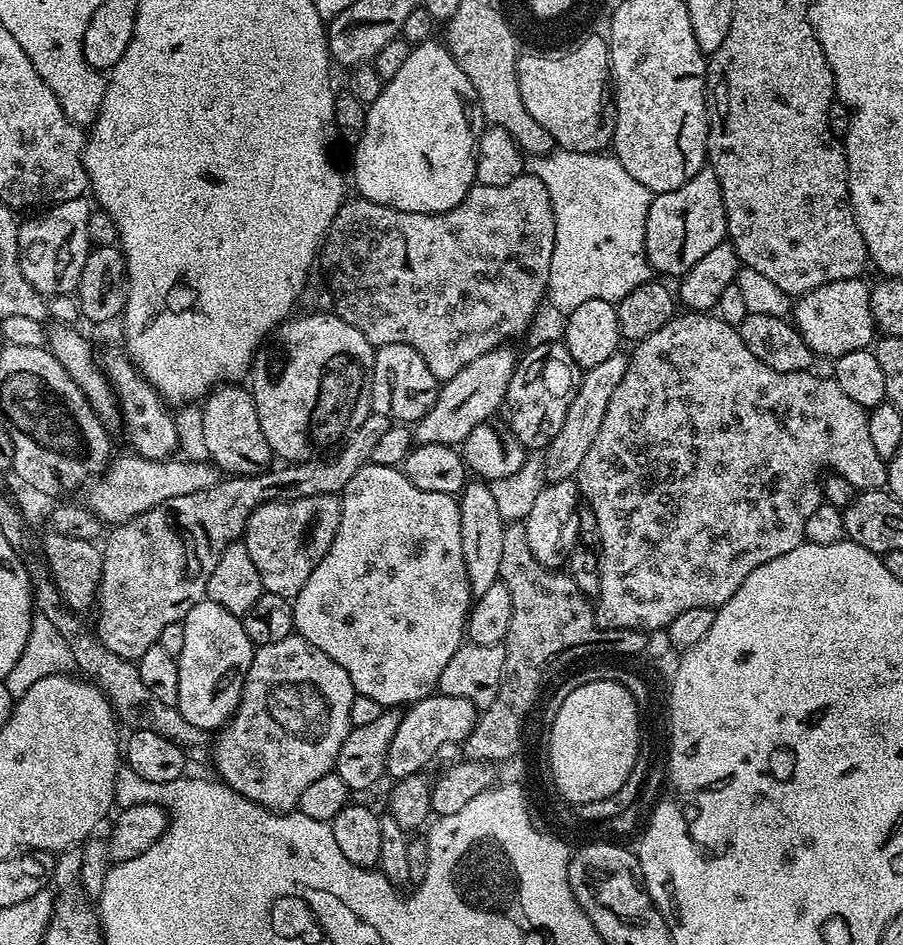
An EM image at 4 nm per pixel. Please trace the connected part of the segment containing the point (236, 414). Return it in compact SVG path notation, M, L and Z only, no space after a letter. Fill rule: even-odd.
M228 382L212 389L203 401L204 417L200 420L200 428L204 431L204 448L208 451L207 459L216 468L232 476L255 476L263 472L273 463L274 453L262 434L262 426L258 422L256 407L252 401L252 393L247 387Z

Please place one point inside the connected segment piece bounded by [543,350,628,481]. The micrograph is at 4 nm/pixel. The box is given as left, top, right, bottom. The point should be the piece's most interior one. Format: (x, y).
(584, 416)

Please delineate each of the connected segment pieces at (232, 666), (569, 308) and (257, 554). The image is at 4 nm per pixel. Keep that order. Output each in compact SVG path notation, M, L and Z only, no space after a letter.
M213 600L196 603L183 618L184 638L178 662L178 702L182 717L194 726L220 730L231 720L240 704L244 679L252 665L254 645L244 629L244 621Z
M554 150L544 156L528 156L525 173L536 176L546 186L555 214L554 254L546 300L556 311L567 316L583 302L594 300L617 304L631 290L651 280L652 267L645 254L645 230L652 193L627 173L615 155Z
M318 494L293 500L270 500L259 504L244 527L242 542L250 550L250 559L258 566L258 578L270 594L296 597L306 586L314 566L322 562L340 521L340 496Z

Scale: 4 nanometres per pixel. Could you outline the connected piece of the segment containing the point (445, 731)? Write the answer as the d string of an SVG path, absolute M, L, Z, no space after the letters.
M443 694L425 696L417 700L401 715L398 730L394 732L394 742L388 751L387 775L393 781L417 775L423 764L437 759L439 750L446 742L460 744L467 741L478 719L478 709L466 698L454 698Z

